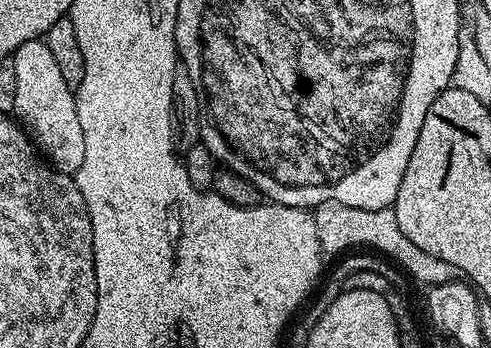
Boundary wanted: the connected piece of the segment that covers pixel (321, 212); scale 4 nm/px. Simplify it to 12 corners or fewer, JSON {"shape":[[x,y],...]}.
{"shape":[[327,201],[314,210],[325,254],[365,245],[408,274],[426,269],[396,210]]}

